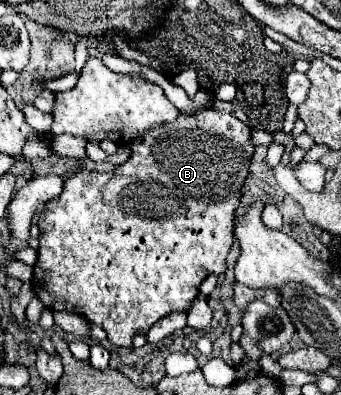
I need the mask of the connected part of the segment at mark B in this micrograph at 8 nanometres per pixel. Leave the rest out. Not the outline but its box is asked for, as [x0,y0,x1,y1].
[34,108,256,346]

